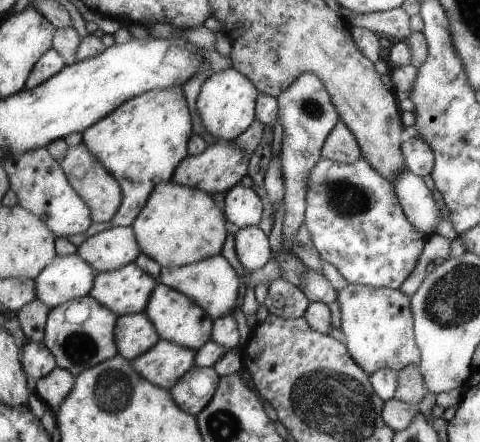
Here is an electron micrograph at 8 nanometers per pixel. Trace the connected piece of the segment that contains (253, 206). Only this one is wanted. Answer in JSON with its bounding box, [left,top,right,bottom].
[224,183,262,229]

